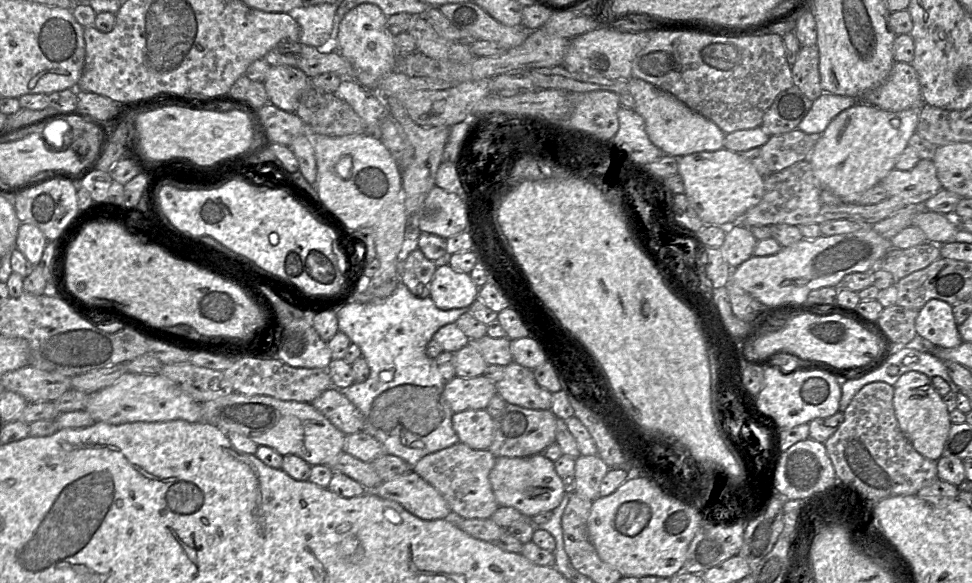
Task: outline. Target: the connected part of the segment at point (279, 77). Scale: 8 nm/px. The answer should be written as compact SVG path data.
M279 65L269 68L263 84L271 104L295 113L300 97L311 85L311 79L297 67Z

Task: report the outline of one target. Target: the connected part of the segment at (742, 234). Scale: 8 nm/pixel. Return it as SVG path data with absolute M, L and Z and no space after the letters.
M731 225L726 229L721 250L731 269L737 268L753 256L758 240L750 228L743 225Z

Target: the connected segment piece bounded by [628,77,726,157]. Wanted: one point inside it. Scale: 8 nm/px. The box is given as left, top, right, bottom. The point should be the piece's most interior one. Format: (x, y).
(677, 130)

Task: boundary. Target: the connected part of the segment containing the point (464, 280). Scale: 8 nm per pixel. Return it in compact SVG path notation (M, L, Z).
M446 261L436 264L429 297L437 308L448 311L470 307L478 298L479 291L470 275L454 270Z

